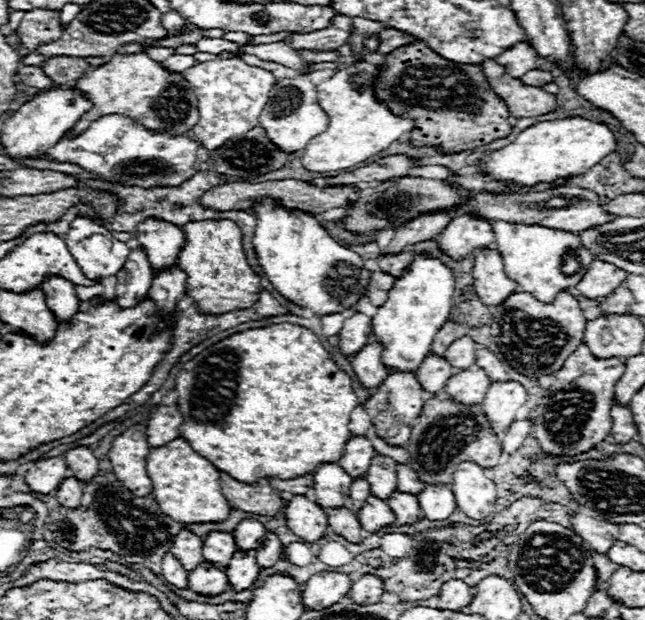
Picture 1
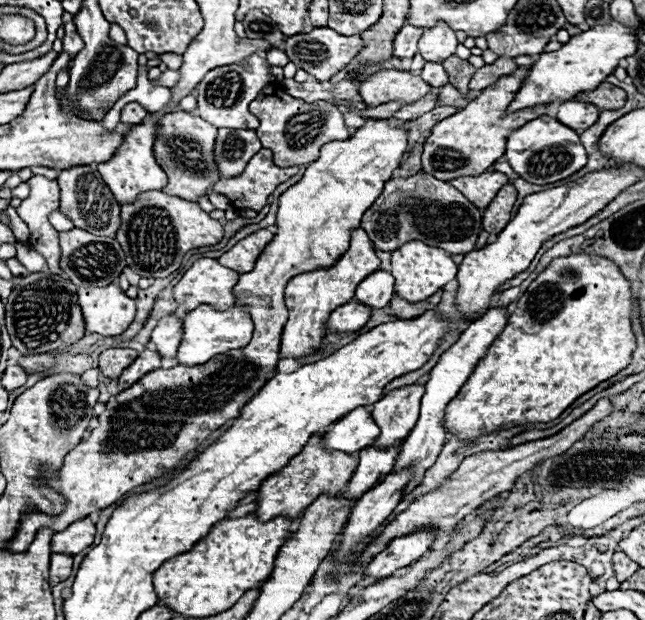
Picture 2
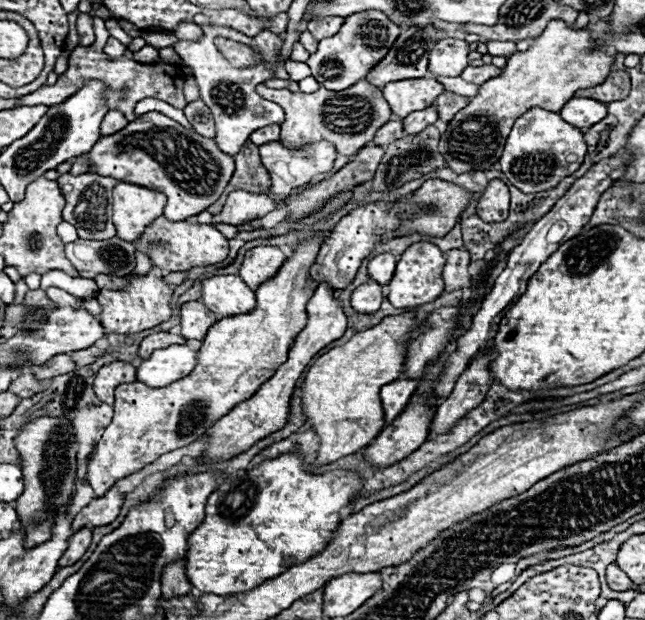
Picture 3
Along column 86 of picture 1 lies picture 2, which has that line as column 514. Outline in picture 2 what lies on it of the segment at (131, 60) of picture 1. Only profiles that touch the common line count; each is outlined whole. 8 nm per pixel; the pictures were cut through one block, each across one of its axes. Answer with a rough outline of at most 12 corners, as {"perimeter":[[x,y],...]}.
{"perimeter":[[528,68],[484,88],[438,122],[422,170],[480,176],[506,136],[548,104],[506,114]]}

